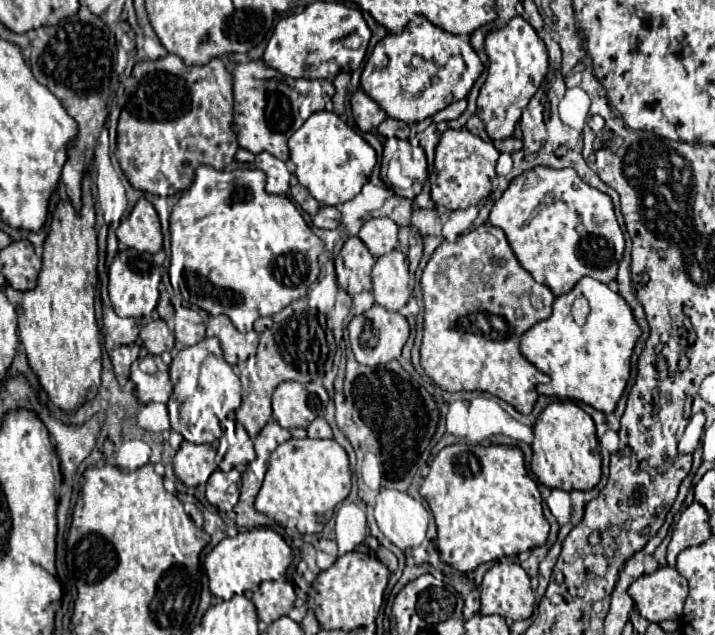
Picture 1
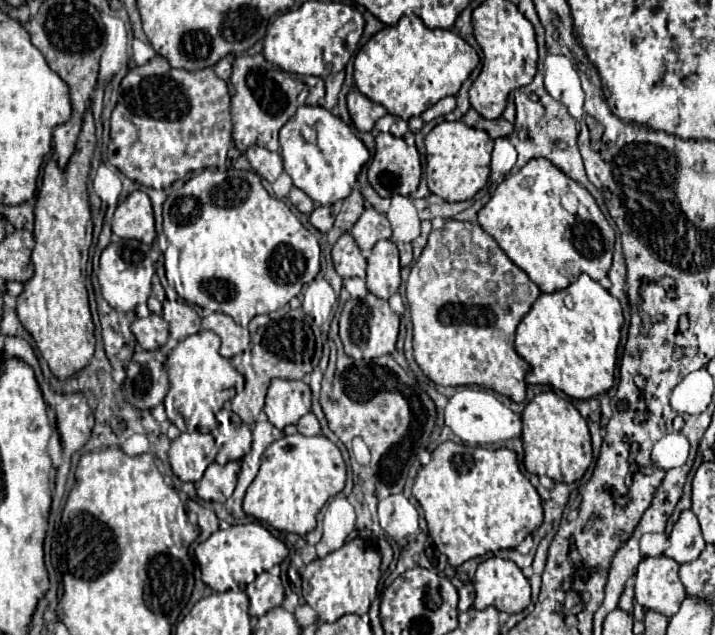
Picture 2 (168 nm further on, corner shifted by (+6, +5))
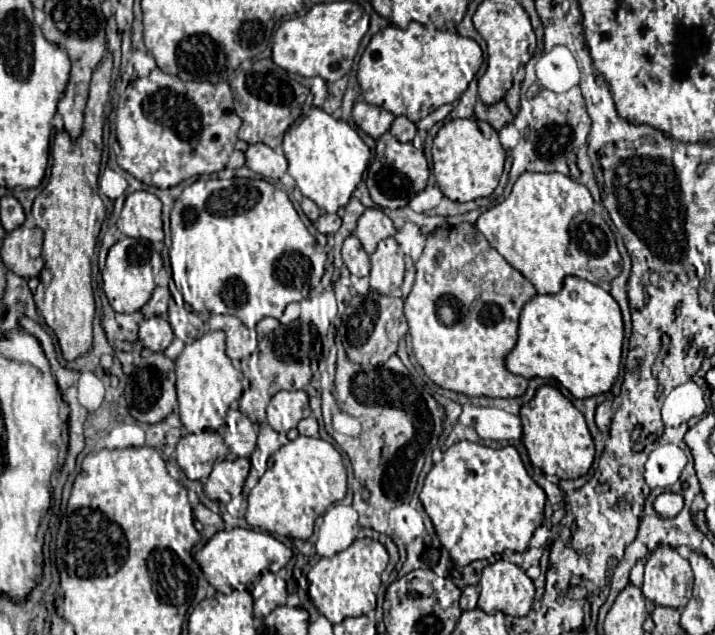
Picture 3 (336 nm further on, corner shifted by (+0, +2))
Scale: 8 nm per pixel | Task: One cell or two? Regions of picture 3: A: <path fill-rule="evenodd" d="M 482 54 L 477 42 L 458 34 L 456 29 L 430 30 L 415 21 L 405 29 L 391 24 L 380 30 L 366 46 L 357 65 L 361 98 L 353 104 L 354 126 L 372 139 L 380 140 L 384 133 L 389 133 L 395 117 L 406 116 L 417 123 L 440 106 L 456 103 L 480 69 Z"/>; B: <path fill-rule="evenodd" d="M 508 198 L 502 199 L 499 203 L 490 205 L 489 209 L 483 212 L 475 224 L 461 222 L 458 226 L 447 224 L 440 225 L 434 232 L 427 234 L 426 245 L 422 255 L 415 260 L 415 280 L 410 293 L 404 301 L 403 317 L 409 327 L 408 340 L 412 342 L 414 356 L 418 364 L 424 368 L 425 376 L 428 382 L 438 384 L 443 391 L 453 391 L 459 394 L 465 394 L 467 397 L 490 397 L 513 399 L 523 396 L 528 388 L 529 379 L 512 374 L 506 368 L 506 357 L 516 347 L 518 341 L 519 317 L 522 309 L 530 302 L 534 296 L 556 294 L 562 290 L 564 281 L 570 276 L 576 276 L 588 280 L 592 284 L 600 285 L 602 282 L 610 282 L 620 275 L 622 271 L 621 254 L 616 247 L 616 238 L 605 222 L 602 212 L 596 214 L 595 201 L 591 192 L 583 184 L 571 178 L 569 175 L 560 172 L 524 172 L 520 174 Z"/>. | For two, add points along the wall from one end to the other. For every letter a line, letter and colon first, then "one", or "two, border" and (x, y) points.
A: two, border (361, 98), (367, 103), (379, 105), (387, 109), (394, 117)
B: two, border (475, 224), (475, 227), (485, 239), (534, 286), (538, 294)

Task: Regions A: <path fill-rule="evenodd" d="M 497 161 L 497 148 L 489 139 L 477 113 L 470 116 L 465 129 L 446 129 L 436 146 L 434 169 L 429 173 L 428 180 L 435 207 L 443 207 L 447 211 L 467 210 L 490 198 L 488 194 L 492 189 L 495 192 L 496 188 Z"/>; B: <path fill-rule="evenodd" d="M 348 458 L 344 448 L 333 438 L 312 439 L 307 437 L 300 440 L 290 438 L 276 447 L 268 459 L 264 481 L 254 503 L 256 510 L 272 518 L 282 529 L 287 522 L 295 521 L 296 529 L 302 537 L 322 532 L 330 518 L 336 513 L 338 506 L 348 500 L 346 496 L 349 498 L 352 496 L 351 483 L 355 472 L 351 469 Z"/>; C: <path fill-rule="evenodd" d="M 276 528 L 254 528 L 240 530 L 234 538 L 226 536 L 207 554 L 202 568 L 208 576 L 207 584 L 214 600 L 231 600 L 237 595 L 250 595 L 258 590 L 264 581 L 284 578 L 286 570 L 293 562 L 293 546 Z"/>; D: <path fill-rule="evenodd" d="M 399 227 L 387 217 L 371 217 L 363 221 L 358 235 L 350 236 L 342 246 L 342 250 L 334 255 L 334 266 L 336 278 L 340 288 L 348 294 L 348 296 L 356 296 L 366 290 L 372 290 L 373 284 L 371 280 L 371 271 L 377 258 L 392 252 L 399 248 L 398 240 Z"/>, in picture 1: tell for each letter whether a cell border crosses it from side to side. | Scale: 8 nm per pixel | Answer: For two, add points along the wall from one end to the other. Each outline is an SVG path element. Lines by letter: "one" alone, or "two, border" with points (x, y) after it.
A: two, border (465, 129), (485, 140), (489, 140)
B: one
C: one
D: two, border (357, 235), (366, 247), (375, 259)

